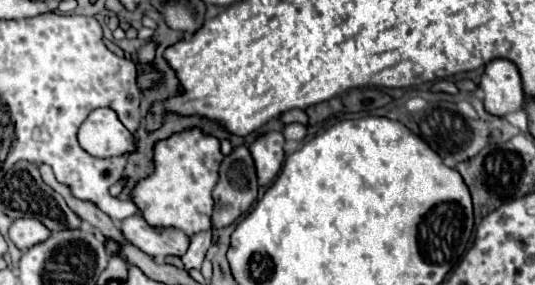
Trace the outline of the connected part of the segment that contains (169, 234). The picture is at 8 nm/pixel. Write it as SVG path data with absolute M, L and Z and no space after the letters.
M141 215L119 221L119 229L129 243L155 259L165 255L181 257L189 247L189 237L185 233L181 233L179 229L153 229Z

